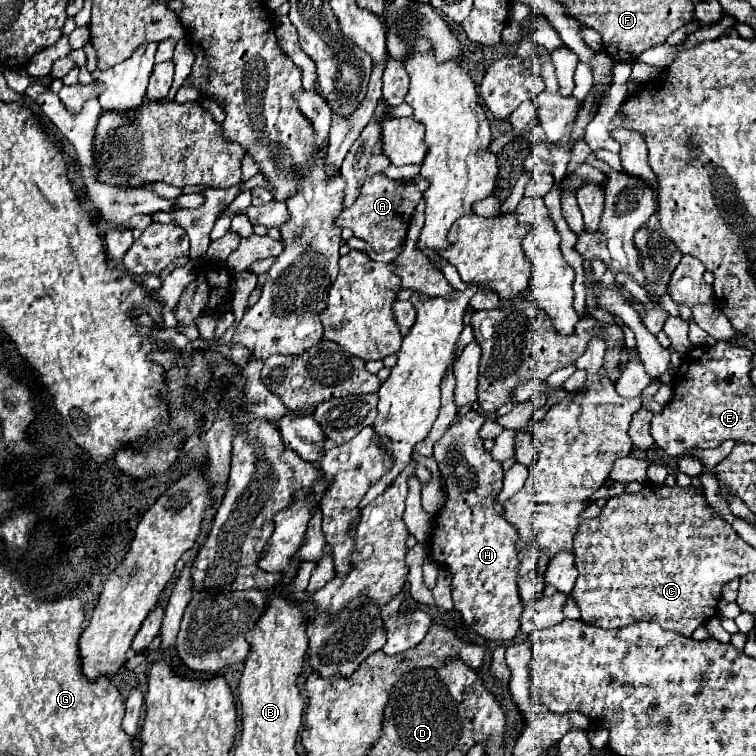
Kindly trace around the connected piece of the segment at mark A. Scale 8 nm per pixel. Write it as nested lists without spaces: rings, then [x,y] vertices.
[[[377,173],[365,181],[363,193],[351,205],[351,209],[343,211],[337,225],[351,227],[355,231],[355,237],[367,241],[377,253],[389,251],[405,241],[409,221],[419,199],[421,199],[421,193],[415,189],[415,185],[403,185],[401,181],[393,181],[393,179],[387,179],[383,173]]]

